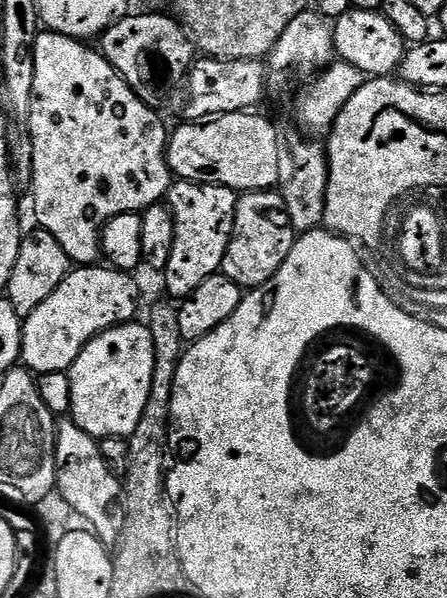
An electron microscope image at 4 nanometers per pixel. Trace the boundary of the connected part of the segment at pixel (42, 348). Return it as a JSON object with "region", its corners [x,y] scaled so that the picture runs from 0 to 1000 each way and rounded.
{"region":[[[237,441],[174,445],[51,537],[47,610],[78,627],[150,622],[186,582],[217,559],[275,538],[302,537],[309,518],[309,478],[280,452]]]}

